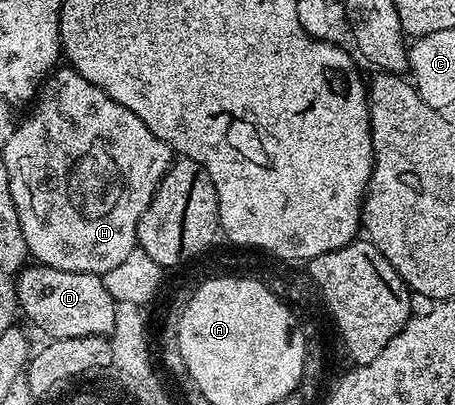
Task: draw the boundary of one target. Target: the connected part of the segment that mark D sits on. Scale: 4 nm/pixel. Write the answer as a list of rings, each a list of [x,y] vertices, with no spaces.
[[[26,265],[17,276],[17,304],[20,313],[25,313],[50,339],[109,336],[117,328],[119,303],[105,287],[100,274]]]

